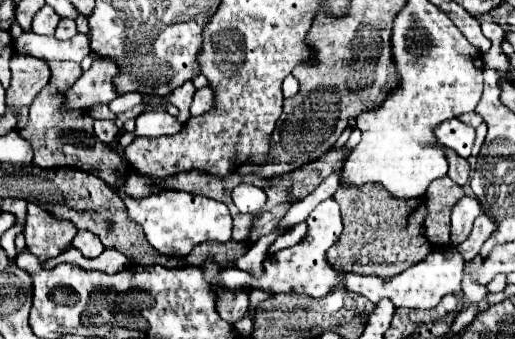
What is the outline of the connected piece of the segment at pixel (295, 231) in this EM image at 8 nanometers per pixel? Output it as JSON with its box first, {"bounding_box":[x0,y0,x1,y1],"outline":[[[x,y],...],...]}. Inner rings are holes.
{"bounding_box":[268,224,307,254],"outline":[[[297,224],[291,227],[289,232],[278,236],[274,243],[268,249],[268,254],[274,254],[281,249],[294,246],[299,243],[307,232],[307,224]]]}

